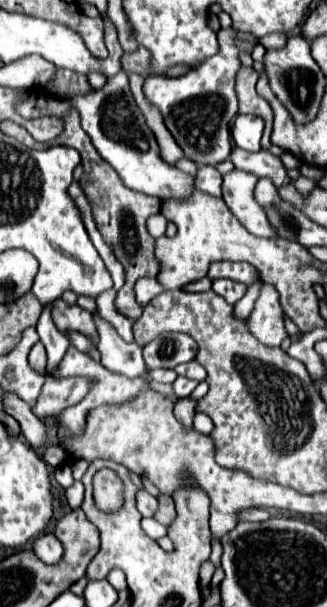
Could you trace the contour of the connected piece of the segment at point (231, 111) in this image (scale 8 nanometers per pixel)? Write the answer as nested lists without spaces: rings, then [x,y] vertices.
[[[233,27],[219,29],[217,39],[221,45],[215,57],[209,57],[199,67],[191,69],[181,77],[147,77],[143,91],[145,97],[161,111],[167,129],[183,149],[185,157],[201,165],[217,165],[229,157],[229,123],[237,115],[237,93],[235,93],[235,75],[241,65],[239,55],[253,51],[255,43],[239,39]]]

